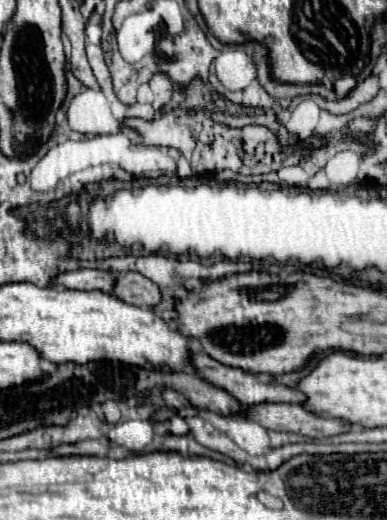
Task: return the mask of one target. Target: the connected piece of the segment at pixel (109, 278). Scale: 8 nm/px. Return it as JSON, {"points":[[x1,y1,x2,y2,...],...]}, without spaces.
{"points":[[75,270,75,272,63,272,55,286,65,286,71,290,103,290,111,292,117,284,117,276,113,272,105,270]]}

